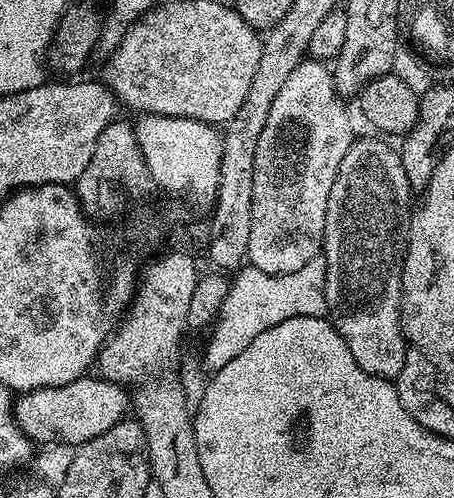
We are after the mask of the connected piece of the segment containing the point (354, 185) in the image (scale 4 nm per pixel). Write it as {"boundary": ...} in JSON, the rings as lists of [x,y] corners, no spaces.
{"boundary":[[[352,139],[345,158],[341,158],[341,170],[337,170],[337,182],[333,182],[333,194],[329,194],[329,210],[325,210],[325,238],[323,239],[321,255],[325,258],[325,262],[327,263],[325,298],[327,299],[327,311],[331,323],[334,324],[337,331],[343,335],[343,341],[349,346],[349,350],[353,354],[357,366],[361,366],[361,370],[365,370],[374,376],[394,378],[401,374],[401,366],[405,362],[407,349],[409,347],[403,334],[403,327],[399,321],[399,307],[403,301],[403,259],[407,253],[407,230],[411,223],[411,214],[413,211],[413,200],[411,204],[413,189],[407,180],[407,176],[391,176],[393,172],[397,172],[400,166],[403,165],[402,155],[400,155],[396,149],[394,152],[394,150],[383,141],[386,139],[375,139],[379,140]]]}

